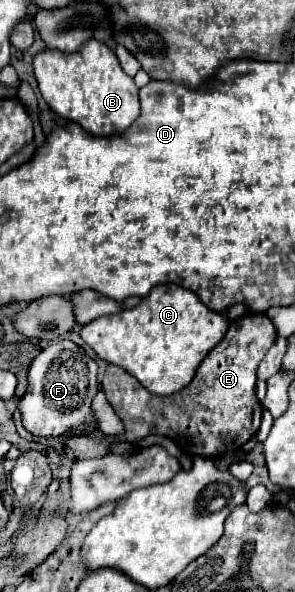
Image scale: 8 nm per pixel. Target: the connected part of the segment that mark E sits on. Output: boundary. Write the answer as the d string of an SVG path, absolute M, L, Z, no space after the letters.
M245 314L229 324L229 330L225 338L205 356L205 360L199 364L195 378L189 386L183 390L171 394L171 396L157 396L151 394L147 388L139 384L137 378L133 378L129 372L125 372L121 366L107 364L107 372L101 382L101 390L105 392L109 404L113 406L115 414L123 422L123 434L115 436L119 442L137 442L149 434L161 434L171 440L177 440L177 446L187 452L189 456L201 454L203 458L219 458L221 454L235 454L241 452L243 446L257 434L261 424L261 402L255 396L255 384L257 384L257 368L259 362L265 358L267 350L277 338L277 330L273 322L265 314Z

